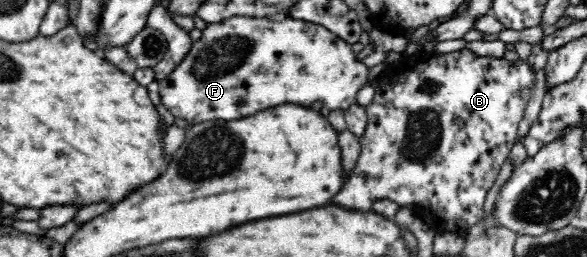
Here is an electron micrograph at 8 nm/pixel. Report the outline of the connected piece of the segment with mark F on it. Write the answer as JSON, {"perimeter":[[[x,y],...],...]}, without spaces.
{"perimeter":[[[231,16],[223,22],[207,24],[187,56],[167,78],[158,81],[158,86],[160,100],[169,113],[195,125],[209,120],[241,120],[277,104],[311,107],[313,102],[323,102],[330,111],[345,112],[356,102],[355,96],[368,82],[367,76],[369,67],[357,59],[352,45],[321,24],[292,17],[275,20]]]}

